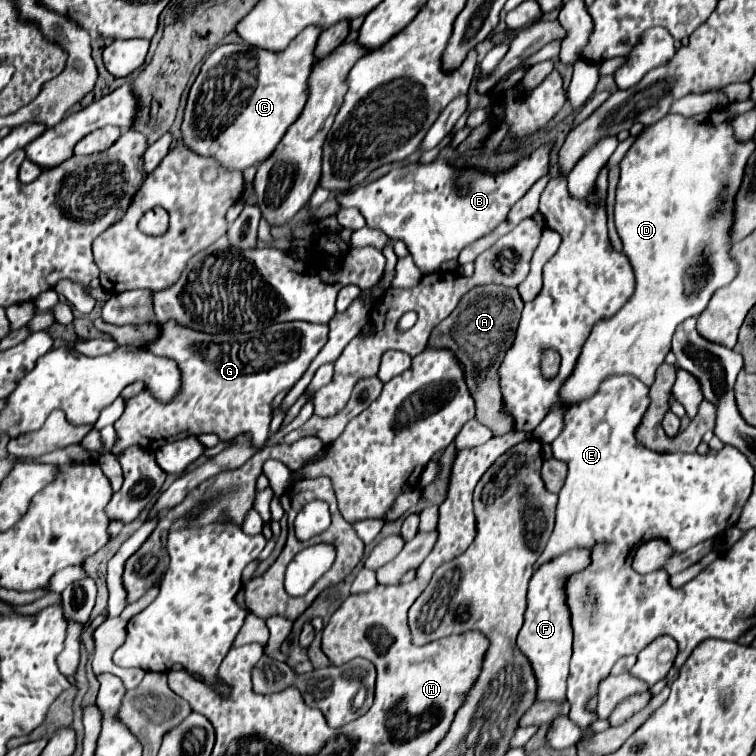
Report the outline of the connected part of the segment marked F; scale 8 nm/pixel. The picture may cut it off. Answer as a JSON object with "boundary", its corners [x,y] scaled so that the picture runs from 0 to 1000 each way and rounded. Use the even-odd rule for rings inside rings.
{"boundary":[[[757,728],[733,738],[706,757],[698,780],[698,804],[693,812],[693,828],[685,839],[685,857],[701,873],[706,894],[709,894],[709,929],[749,929],[749,899],[751,899],[751,876],[757,865],[757,828],[754,810],[746,791],[746,770],[749,765],[778,749],[780,738],[772,728]]]}

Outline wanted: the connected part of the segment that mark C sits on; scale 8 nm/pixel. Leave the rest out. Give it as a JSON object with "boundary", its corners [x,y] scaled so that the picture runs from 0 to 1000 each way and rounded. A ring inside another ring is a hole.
{"boundary":[[[407,34],[373,69],[344,66],[325,56],[288,61],[272,77],[265,98],[259,101],[251,116],[243,146],[243,161],[241,161],[241,188],[262,206],[280,206],[291,217],[296,217],[296,222],[307,222],[307,225],[325,225],[352,212],[362,201],[365,190],[373,185],[381,167],[394,156],[394,151],[402,143],[405,106],[415,85],[413,69],[421,48],[423,48],[423,37]]]}

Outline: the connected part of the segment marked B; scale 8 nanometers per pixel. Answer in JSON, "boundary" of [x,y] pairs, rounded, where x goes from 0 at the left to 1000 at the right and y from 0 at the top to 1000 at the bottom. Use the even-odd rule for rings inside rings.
{"boundary":[[[714,193],[696,212],[685,214],[685,220],[680,220],[669,228],[661,228],[661,230],[635,230],[630,225],[603,225],[603,222],[593,220],[590,209],[577,209],[574,214],[569,214],[563,220],[542,217],[534,222],[521,222],[503,238],[489,241],[487,246],[476,246],[468,254],[447,257],[444,265],[455,275],[463,275],[463,272],[474,275],[476,283],[484,288],[487,299],[505,304],[519,320],[532,317],[540,325],[542,336],[548,339],[550,352],[561,362],[566,362],[566,360],[582,357],[582,352],[587,347],[603,344],[614,325],[648,310],[661,294],[669,291],[672,278],[704,249],[704,243],[709,238],[714,238],[714,233],[720,233],[725,228],[725,198],[728,198],[728,193]]]}

